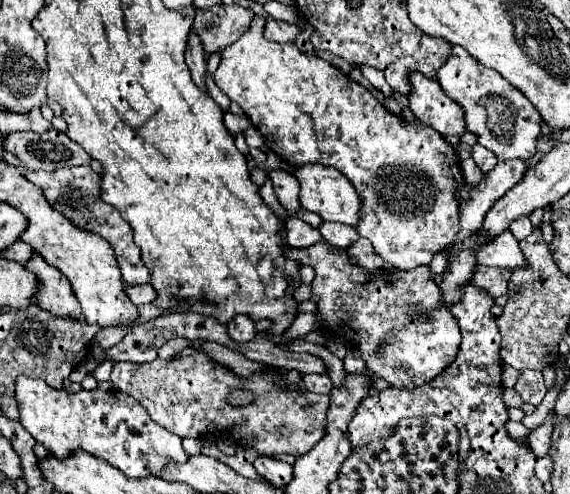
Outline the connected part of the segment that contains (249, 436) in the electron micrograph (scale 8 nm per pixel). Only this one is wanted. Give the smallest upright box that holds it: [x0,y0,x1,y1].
[111,353,329,455]

